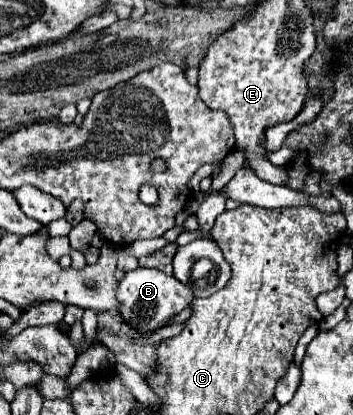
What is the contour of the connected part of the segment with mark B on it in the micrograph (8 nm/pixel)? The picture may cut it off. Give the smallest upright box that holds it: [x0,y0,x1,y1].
[117,268,193,332]

